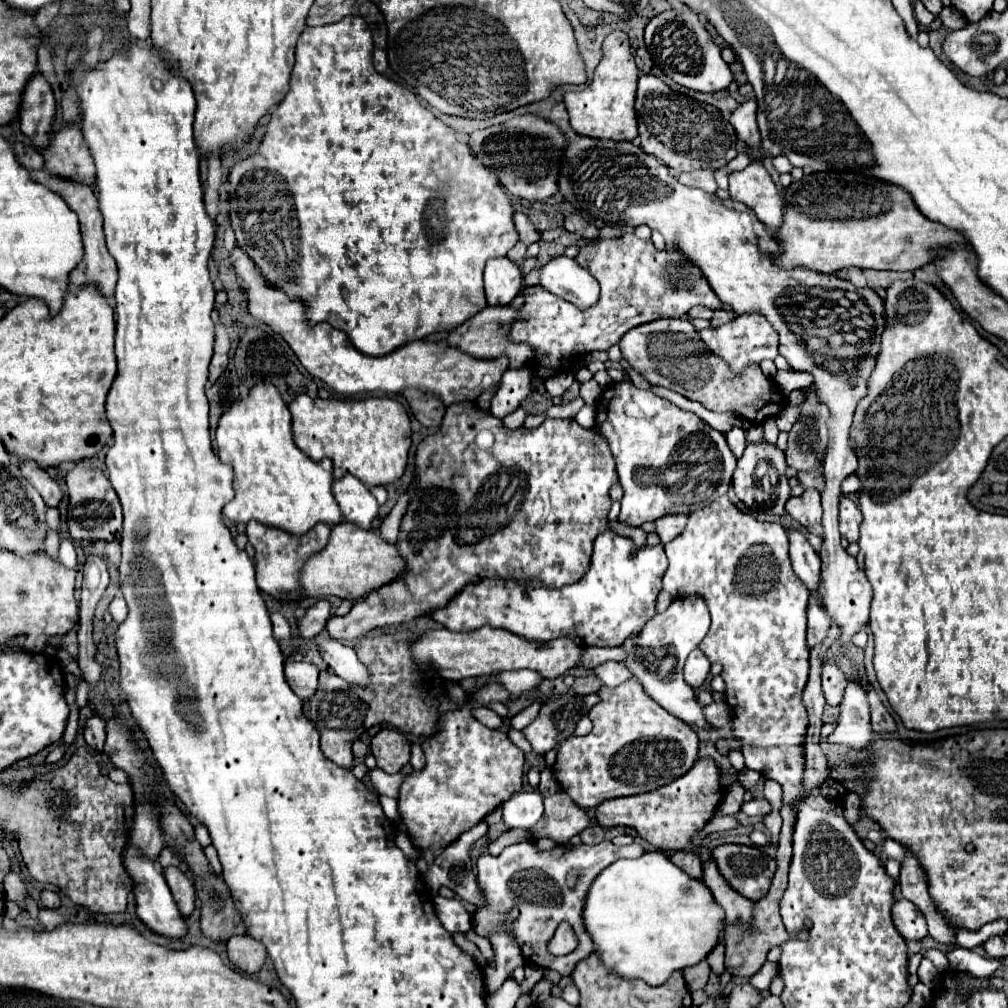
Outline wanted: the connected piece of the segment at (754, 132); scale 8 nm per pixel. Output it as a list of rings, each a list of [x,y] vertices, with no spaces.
[[[749,100],[745,104],[741,104],[733,116],[731,116],[731,124],[739,136],[739,140],[745,146],[759,146],[761,136],[759,136],[759,128],[757,128],[757,102]]]

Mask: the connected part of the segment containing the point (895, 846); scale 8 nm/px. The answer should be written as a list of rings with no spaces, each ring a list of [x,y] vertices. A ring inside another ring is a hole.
[[[891,838],[885,840],[885,844],[883,844],[883,854],[889,856],[889,858],[895,858],[895,860],[899,860],[899,862],[903,862],[903,858],[905,858],[903,846],[901,846],[899,842],[891,840]]]

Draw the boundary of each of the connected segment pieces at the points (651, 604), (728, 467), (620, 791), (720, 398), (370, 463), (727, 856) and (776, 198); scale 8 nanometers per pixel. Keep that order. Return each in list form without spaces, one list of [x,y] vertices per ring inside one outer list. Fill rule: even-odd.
[[[607,530],[595,540],[593,564],[589,572],[575,584],[551,590],[539,588],[539,584],[535,584],[535,588],[523,588],[523,584],[515,584],[513,580],[507,580],[507,584],[503,584],[503,580],[481,580],[479,584],[469,584],[467,588],[463,588],[463,592],[459,592],[459,596],[455,596],[455,600],[451,600],[447,608],[439,608],[439,612],[433,612],[429,618],[449,630],[475,630],[483,624],[489,624],[495,628],[507,628],[509,632],[515,632],[517,636],[535,642],[555,640],[559,636],[571,638],[573,634],[573,640],[583,646],[621,646],[623,640],[635,636],[643,628],[643,624],[647,624],[647,620],[655,616],[655,600],[661,588],[661,578],[667,570],[667,556],[663,552],[663,544],[655,548],[645,546],[637,554],[633,554],[631,548],[631,538],[623,538],[613,530]]]
[[[629,380],[621,382],[621,384],[611,384],[609,388],[605,388],[599,404],[597,404],[597,426],[595,426],[601,434],[605,434],[609,448],[613,452],[615,464],[617,464],[617,474],[619,474],[619,482],[625,490],[625,496],[621,500],[621,514],[619,514],[619,522],[627,524],[627,526],[641,526],[645,522],[653,522],[659,516],[665,514],[691,514],[695,508],[703,508],[707,504],[711,504],[715,498],[727,494],[729,484],[731,484],[731,476],[735,470],[735,456],[729,450],[725,436],[717,430],[713,430],[709,424],[705,424],[703,420],[697,418],[697,414],[693,412],[685,412],[681,408],[677,408],[675,404],[671,404],[669,400],[655,396],[653,392],[647,390],[639,390],[635,388]],[[679,464],[683,464],[683,468],[689,468],[689,476],[691,472],[695,472],[695,490],[683,490],[681,486],[687,484],[687,480],[683,480],[681,484],[673,486],[671,490],[675,490],[675,500],[673,496],[665,490],[663,484],[657,486],[643,486],[635,482],[635,474],[639,468],[655,468],[661,474],[671,466],[671,470],[677,472],[677,468],[681,468]]]
[[[627,680],[615,688],[603,686],[599,690],[599,696],[601,702],[593,706],[589,712],[589,718],[593,722],[591,734],[565,740],[559,748],[557,762],[553,764],[555,780],[559,782],[563,792],[567,792],[573,798],[577,806],[591,810],[603,804],[605,800],[643,794],[659,786],[671,784],[673,780],[677,780],[693,768],[699,750],[697,732],[683,724],[679,718],[671,716],[665,708],[659,708],[659,704],[655,704],[651,696],[643,692],[643,686],[637,680]]]
[[[687,318],[641,324],[623,336],[619,346],[623,358],[651,384],[697,400],[711,412],[737,412],[743,418],[761,424],[767,418],[775,418],[785,406],[785,396],[771,378],[765,378],[759,364],[747,364],[739,376],[731,376],[731,368],[703,344],[699,332]]]
[[[299,394],[291,404],[289,410],[293,414],[293,440],[295,444],[311,458],[321,460],[323,456],[333,460],[333,476],[341,478],[345,474],[353,474],[365,486],[385,486],[405,472],[407,466],[407,452],[411,446],[411,426],[409,414],[393,398],[387,396],[371,396],[363,400],[323,400],[323,398],[309,398],[307,394]]]
[[[723,844],[711,854],[723,878],[745,898],[757,902],[771,886],[775,874],[775,860],[757,846]]]
[[[761,162],[749,164],[743,172],[735,172],[729,176],[731,198],[747,204],[759,220],[777,230],[783,224],[783,198],[779,196],[769,172]]]

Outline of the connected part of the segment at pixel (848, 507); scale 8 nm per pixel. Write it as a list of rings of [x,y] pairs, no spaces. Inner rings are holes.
[[[839,498],[839,532],[849,542],[859,540],[859,526],[861,526],[861,510],[851,498]]]

